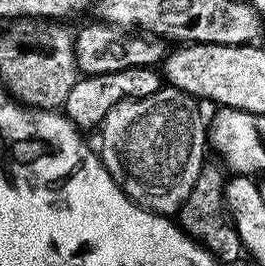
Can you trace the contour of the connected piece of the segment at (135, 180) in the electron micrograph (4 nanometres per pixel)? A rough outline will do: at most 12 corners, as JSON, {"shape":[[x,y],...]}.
{"shape":[[197,99],[116,103],[101,164],[125,196],[180,212],[207,162]]}

